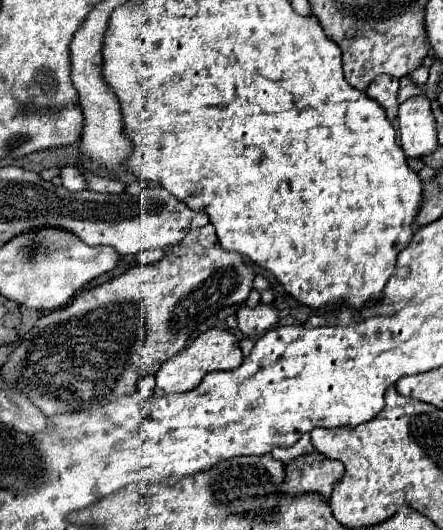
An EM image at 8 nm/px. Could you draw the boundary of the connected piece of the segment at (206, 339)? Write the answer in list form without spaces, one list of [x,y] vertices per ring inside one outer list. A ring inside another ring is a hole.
[[[208,329],[194,343],[190,343],[182,353],[168,359],[160,371],[156,373],[156,389],[154,393],[162,397],[164,393],[186,393],[202,381],[202,377],[216,369],[236,369],[242,363],[242,351],[238,345],[238,337],[226,329]]]

